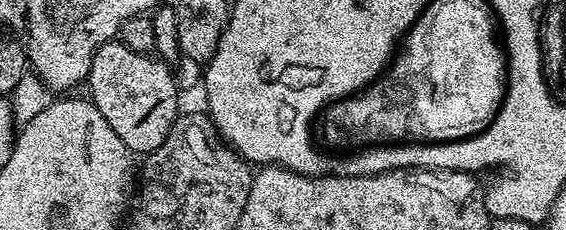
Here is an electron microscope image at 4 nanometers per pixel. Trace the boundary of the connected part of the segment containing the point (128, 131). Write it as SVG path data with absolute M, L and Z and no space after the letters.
M117 38L94 52L87 81L88 95L99 114L107 118L111 130L123 138L123 146L127 146L130 153L148 154L163 146L163 138L167 138L176 122L179 109L173 71L156 55L136 52Z

